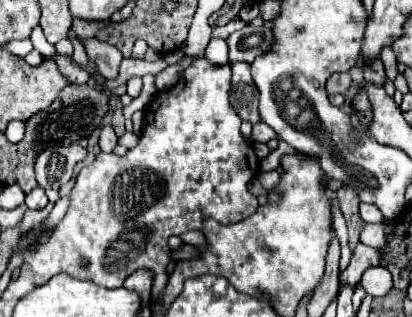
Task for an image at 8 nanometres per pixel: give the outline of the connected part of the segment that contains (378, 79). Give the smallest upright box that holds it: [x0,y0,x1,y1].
[362,60,386,86]

